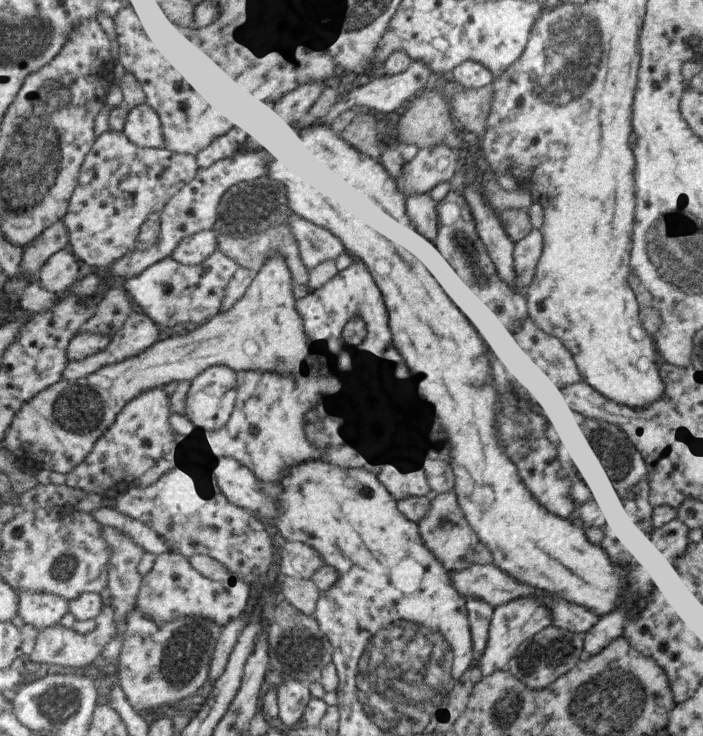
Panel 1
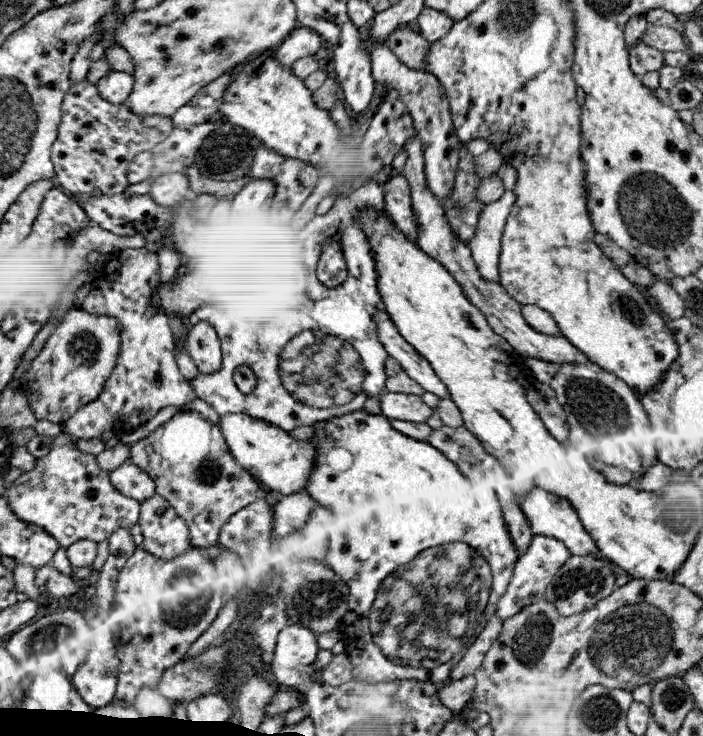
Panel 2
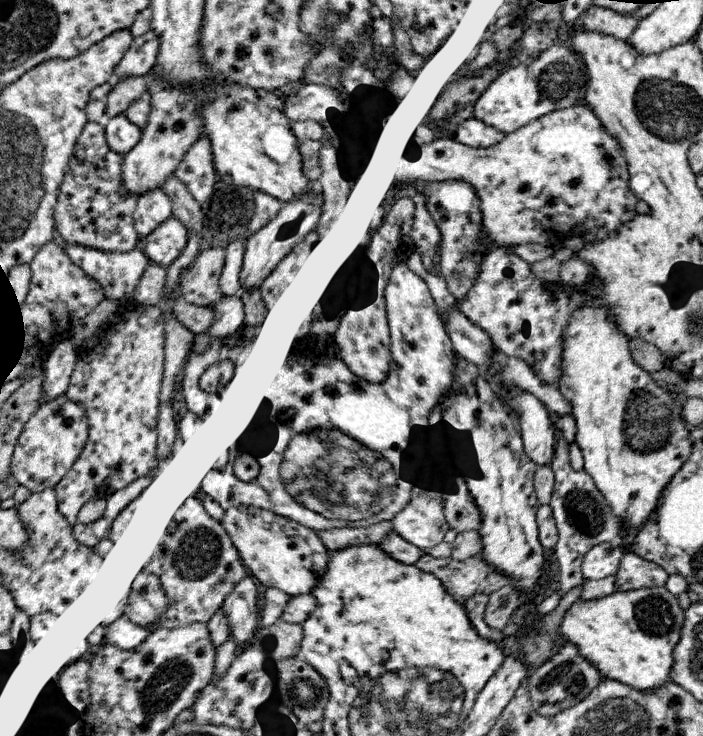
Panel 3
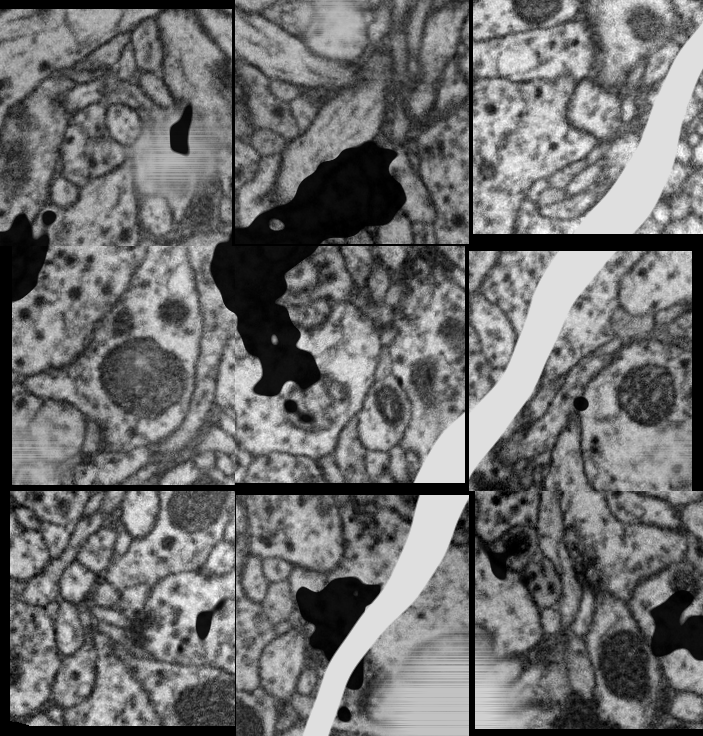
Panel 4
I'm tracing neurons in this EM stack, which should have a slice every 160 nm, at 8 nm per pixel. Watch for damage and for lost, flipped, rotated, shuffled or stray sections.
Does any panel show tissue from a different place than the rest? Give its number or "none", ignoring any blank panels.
none

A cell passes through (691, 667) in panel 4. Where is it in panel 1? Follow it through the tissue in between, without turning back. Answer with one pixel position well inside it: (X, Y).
(447, 363)

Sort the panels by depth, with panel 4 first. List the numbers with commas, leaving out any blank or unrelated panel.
4, 3, 2, 1

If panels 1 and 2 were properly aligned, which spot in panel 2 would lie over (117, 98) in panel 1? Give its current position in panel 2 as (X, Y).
(85, 59)

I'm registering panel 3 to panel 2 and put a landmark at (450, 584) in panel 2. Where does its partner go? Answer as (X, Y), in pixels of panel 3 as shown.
(422, 703)

